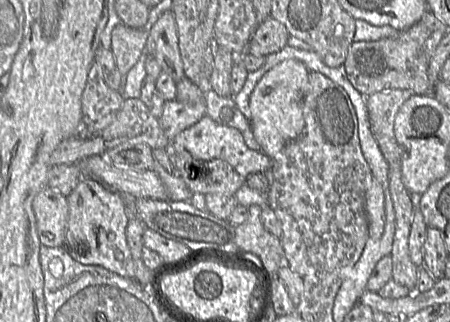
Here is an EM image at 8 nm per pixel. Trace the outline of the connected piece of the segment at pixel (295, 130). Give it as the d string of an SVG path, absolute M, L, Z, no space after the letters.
M284 60L261 77L250 95L250 129L261 152L271 159L278 158L285 146L304 128L303 101L308 89L308 73L301 61Z

